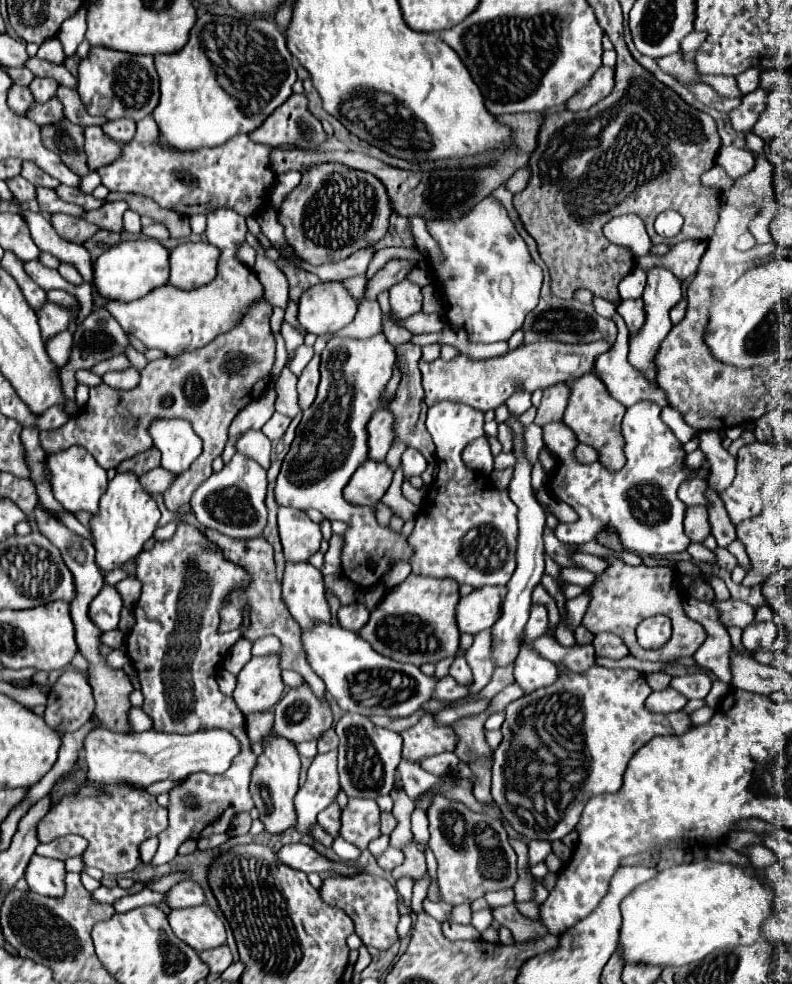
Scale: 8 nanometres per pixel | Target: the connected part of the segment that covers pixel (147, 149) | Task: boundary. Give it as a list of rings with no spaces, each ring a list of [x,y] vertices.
[[[153,117],[138,121],[137,135],[133,137],[131,143],[127,143],[127,147],[123,149],[123,155],[111,165],[99,169],[101,185],[105,185],[109,191],[131,191],[131,193],[147,195],[161,207],[173,209],[185,217],[209,215],[209,211],[215,211],[219,207],[233,209],[243,217],[255,217],[257,211],[269,201],[269,189],[275,181],[275,173],[271,171],[271,165],[269,165],[271,147],[257,145],[247,135],[237,135],[219,147],[201,149],[197,153],[179,153],[179,151],[175,153],[175,151],[165,151],[165,148],[159,145],[159,141],[162,139]]]

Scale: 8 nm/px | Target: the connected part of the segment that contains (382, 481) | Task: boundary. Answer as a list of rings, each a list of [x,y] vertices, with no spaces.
[[[365,461],[343,489],[343,497],[353,505],[375,507],[391,485],[393,471],[385,461]]]

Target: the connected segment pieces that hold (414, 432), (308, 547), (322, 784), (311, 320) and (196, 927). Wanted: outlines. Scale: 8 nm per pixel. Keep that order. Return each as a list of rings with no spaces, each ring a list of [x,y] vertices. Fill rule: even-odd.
[[[411,341],[397,345],[399,361],[397,367],[401,371],[401,381],[397,387],[397,393],[393,401],[389,403],[389,411],[395,417],[395,439],[393,443],[405,443],[407,447],[419,449],[423,457],[429,457],[429,463],[435,461],[435,445],[425,429],[425,415],[427,415],[427,405],[425,405],[425,395],[423,395],[423,385],[421,385],[421,375],[419,375],[419,359],[421,359],[421,345],[415,345]]]
[[[279,507],[277,521],[287,561],[309,561],[309,557],[319,551],[321,529],[307,517],[305,511]]]
[[[337,751],[317,755],[307,771],[305,785],[295,795],[295,829],[299,833],[311,835],[311,827],[317,823],[317,813],[333,803],[337,791]]]
[[[335,281],[317,283],[303,291],[299,299],[299,325],[313,335],[333,335],[353,321],[357,301]]]
[[[209,905],[173,909],[169,913],[169,925],[173,933],[197,953],[223,945],[227,937],[221,917]]]

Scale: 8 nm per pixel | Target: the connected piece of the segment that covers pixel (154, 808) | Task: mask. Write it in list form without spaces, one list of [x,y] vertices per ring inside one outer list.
[[[83,783],[77,797],[65,797],[49,809],[37,827],[37,837],[41,843],[49,843],[55,837],[77,833],[89,841],[89,847],[83,853],[87,867],[97,867],[103,873],[121,875],[133,871],[141,863],[139,845],[149,837],[157,837],[165,827],[167,809],[161,807],[145,789],[107,787],[105,791],[97,791]]]

